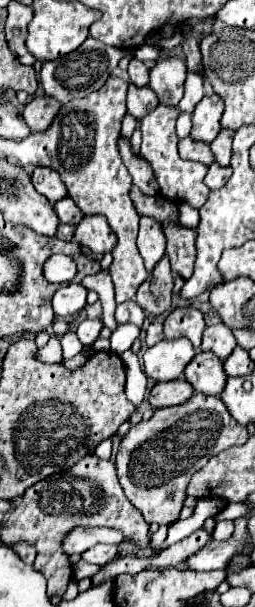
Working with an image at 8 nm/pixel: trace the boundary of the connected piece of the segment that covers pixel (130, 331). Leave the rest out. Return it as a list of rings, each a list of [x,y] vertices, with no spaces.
[[[127,322],[127,324],[117,324],[117,330],[111,336],[111,352],[121,354],[133,346],[133,342],[139,338],[141,328]]]

